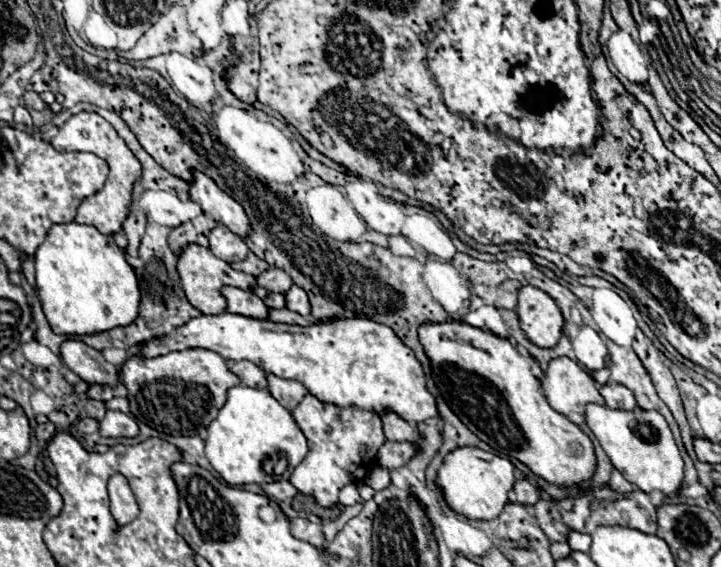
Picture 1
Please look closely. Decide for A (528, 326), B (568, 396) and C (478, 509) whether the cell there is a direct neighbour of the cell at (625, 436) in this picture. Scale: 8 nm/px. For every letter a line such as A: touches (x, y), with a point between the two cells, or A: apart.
A: apart
B: touches (589, 403)
C: apart

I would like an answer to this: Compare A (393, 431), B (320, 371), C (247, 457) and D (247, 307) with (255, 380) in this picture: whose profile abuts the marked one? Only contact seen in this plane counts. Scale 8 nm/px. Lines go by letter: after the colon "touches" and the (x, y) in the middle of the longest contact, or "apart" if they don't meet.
A: apart
B: touches (249, 361)
C: touches (252, 387)
D: apart

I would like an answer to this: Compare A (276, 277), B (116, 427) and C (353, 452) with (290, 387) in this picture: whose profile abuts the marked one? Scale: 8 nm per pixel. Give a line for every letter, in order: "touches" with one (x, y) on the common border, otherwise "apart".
A: apart
B: apart
C: touches (298, 402)

